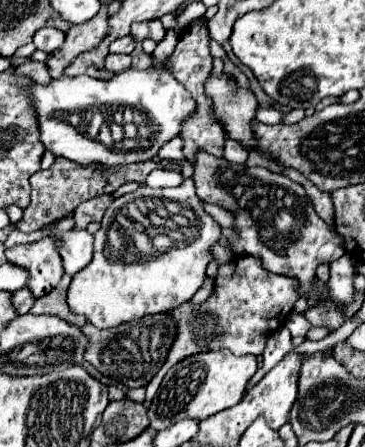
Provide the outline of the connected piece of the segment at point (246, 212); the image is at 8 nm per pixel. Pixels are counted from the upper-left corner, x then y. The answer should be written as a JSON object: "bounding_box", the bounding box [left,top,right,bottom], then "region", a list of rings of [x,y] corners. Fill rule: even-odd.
{"bounding_box":[192,151,346,295],"region":[[[198,151],[192,179],[196,183],[196,195],[202,201],[234,213],[234,227],[240,231],[240,237],[232,241],[232,251],[236,255],[262,257],[262,263],[272,273],[296,277],[302,281],[300,295],[310,293],[310,283],[320,263],[330,263],[346,251],[336,229],[316,215],[306,189],[284,175],[276,175],[264,167],[244,167]]]}

